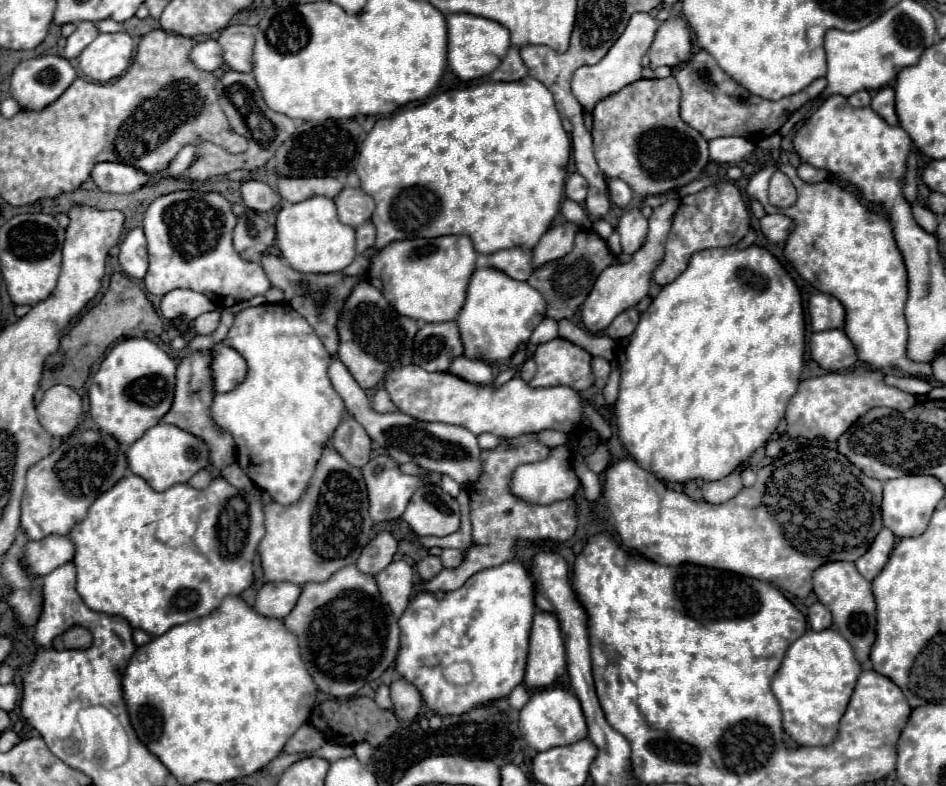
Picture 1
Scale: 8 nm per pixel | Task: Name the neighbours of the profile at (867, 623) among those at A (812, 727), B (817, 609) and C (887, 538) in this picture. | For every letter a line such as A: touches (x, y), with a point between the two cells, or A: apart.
A: touches (850, 645)
B: touches (827, 609)
C: touches (861, 574)

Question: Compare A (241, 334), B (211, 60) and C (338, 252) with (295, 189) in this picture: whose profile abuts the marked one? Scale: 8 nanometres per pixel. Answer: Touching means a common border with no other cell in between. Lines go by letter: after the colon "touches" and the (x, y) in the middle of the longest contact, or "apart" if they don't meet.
A: apart
B: apart
C: touches (308, 198)

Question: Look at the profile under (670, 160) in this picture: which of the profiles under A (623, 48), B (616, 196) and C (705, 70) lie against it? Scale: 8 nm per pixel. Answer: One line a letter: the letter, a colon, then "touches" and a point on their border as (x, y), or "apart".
A: touches (612, 94)
B: touches (624, 182)
C: touches (679, 111)

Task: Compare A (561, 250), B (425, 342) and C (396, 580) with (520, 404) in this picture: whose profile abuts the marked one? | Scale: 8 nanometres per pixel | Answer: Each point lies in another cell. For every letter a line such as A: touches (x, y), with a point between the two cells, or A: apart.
A: apart
B: touches (427, 370)
C: apart

